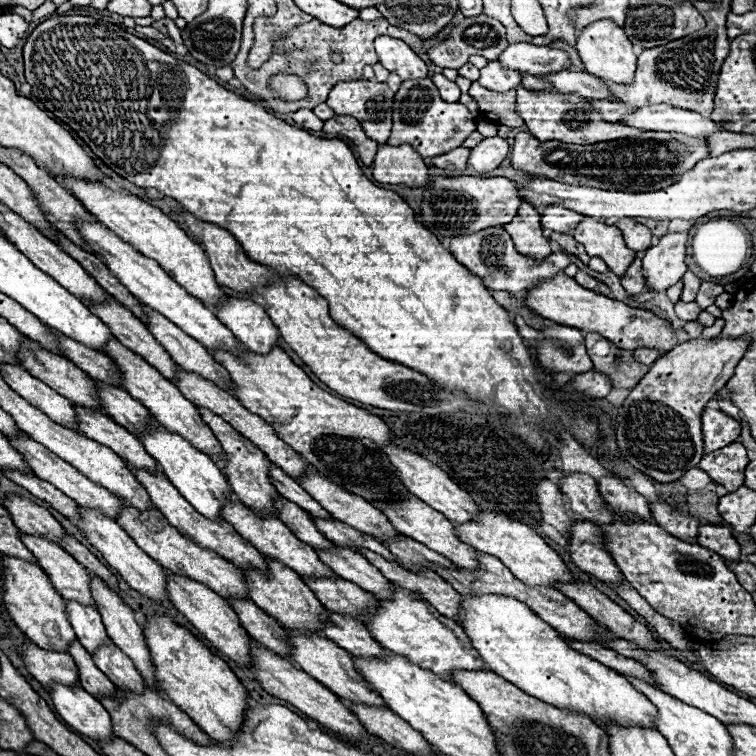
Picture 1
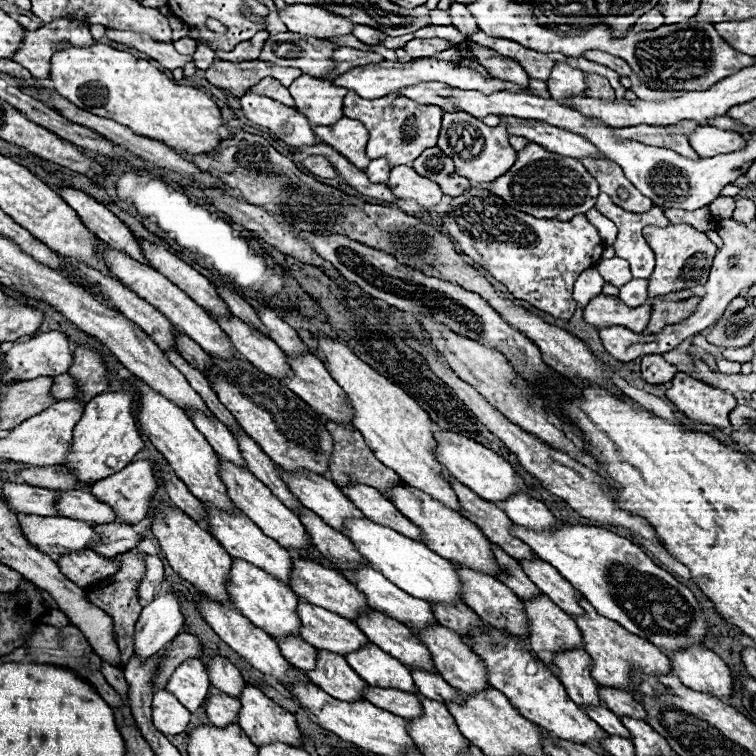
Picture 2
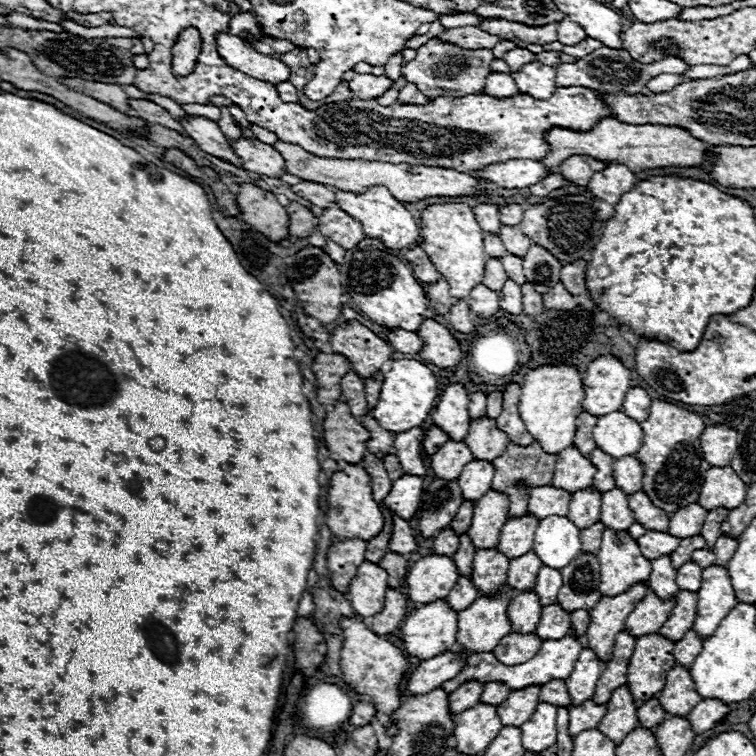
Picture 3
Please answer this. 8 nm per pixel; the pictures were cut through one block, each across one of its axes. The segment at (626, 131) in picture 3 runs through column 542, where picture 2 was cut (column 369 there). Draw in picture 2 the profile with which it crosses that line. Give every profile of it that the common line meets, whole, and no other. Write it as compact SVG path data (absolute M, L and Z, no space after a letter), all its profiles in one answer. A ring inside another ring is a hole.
M342 118L332 126L316 126L312 128L320 142L332 146L336 152L340 152L344 158L348 158L356 168L366 170L370 164L370 158L366 156L366 142L368 142L368 130L358 120Z

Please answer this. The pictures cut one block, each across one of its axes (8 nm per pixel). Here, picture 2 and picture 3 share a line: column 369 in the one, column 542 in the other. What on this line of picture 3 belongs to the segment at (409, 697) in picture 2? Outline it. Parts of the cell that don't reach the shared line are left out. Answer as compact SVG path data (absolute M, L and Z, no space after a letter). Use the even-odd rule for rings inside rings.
M550 680L550 684L544 684L540 688L540 702L548 702L554 706L568 706L570 696L564 680Z

